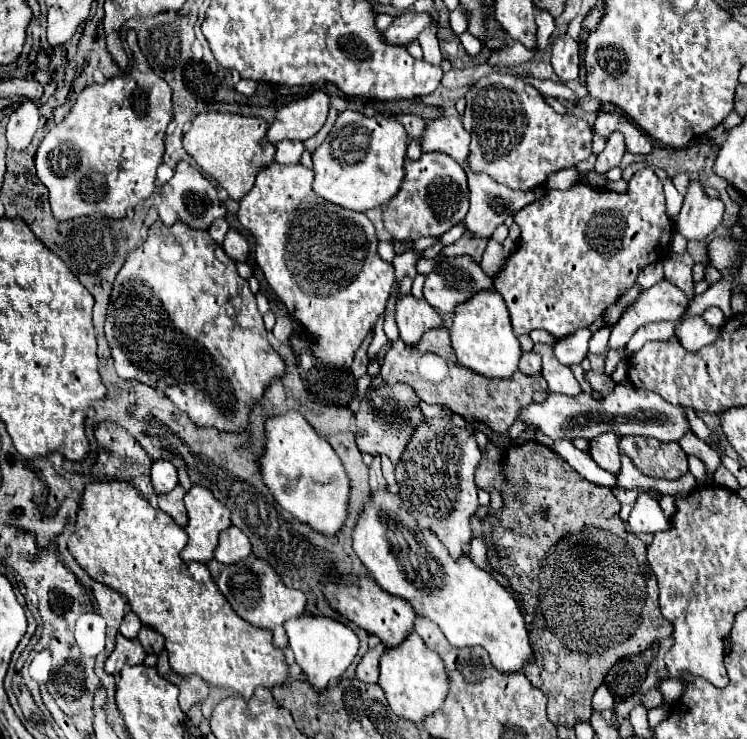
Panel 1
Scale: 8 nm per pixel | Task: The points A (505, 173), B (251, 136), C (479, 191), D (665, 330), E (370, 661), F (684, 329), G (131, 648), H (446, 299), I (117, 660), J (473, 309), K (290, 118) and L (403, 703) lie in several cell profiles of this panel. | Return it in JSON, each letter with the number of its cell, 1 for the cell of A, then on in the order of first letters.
{"A":1,"B":2,"C":3,"D":4,"E":5,"F":6,"G":7,"H":8,"I":7,"J":9,"K":10,"L":11}

